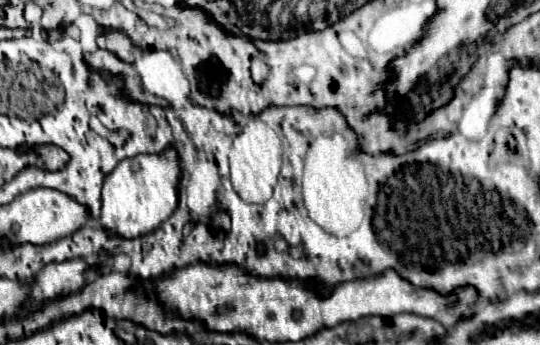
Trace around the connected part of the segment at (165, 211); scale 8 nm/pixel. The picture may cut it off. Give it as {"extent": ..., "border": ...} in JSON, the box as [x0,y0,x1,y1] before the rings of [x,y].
{"extent":[99,150,181,238],"border":[[[165,150],[155,156],[139,154],[119,162],[117,168],[105,176],[101,188],[99,226],[107,234],[119,234],[121,238],[137,238],[157,230],[159,224],[163,224],[177,208],[179,178],[181,170],[175,150]]]}

